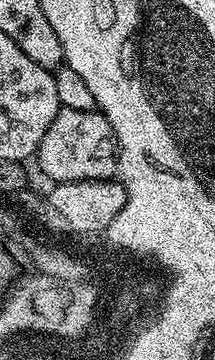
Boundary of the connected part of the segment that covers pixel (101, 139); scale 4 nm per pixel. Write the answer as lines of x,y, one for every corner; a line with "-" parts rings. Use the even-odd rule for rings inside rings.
60,108
54,123
46,127
42,143
36,148
35,160
49,177
49,182
61,181
111,181
118,173
116,136
110,123
99,111
74,111

